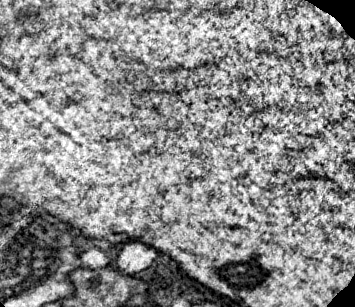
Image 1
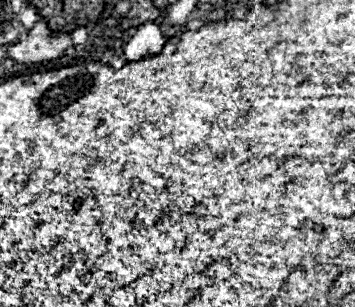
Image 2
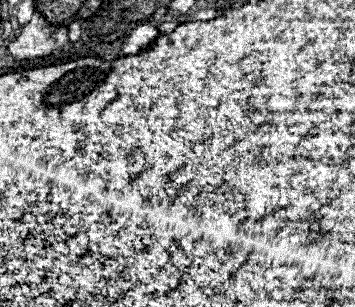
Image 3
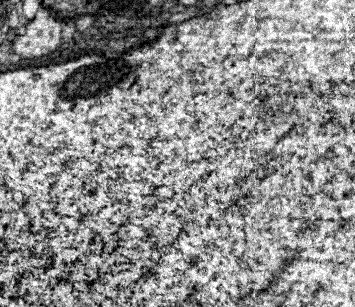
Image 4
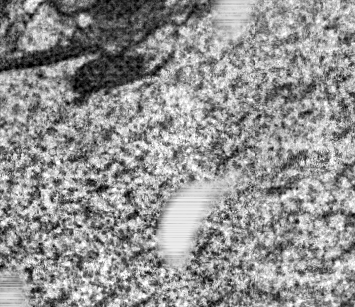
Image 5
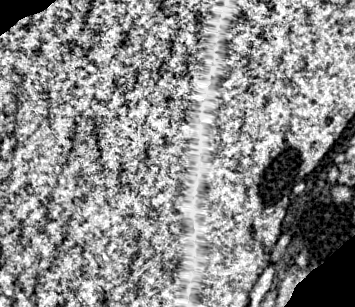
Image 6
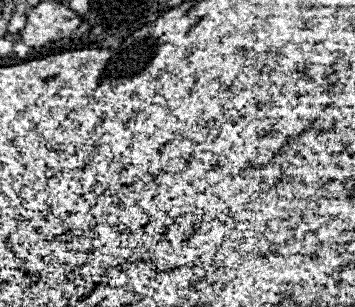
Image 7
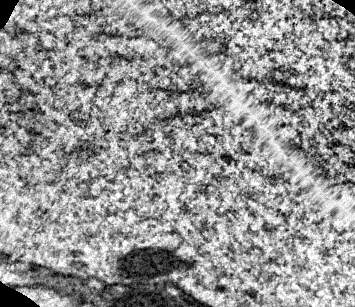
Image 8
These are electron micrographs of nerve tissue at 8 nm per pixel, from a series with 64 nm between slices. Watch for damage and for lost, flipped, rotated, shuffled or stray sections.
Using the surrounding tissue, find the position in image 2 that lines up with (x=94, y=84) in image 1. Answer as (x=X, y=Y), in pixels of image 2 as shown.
(x=286, y=153)

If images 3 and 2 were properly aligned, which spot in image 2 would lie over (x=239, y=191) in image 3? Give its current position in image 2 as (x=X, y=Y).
(x=243, y=192)

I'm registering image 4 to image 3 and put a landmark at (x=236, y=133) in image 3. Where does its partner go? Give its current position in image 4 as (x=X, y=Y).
(x=240, y=134)

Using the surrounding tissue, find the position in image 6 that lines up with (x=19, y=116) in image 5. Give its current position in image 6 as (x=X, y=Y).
(x=323, y=73)

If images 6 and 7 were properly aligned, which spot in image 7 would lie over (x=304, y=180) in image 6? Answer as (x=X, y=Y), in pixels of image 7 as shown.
(x=103, y=48)

